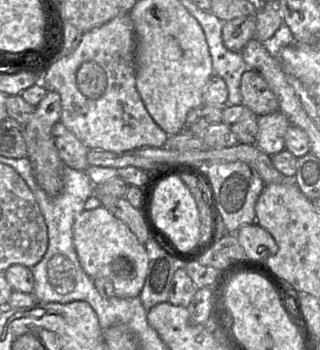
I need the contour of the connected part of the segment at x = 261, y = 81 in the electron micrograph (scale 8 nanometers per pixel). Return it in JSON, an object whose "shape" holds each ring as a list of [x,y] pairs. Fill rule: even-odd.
{"shape":[[[246,70],[241,78],[242,104],[257,116],[279,110],[278,100],[265,79],[257,72]]]}

